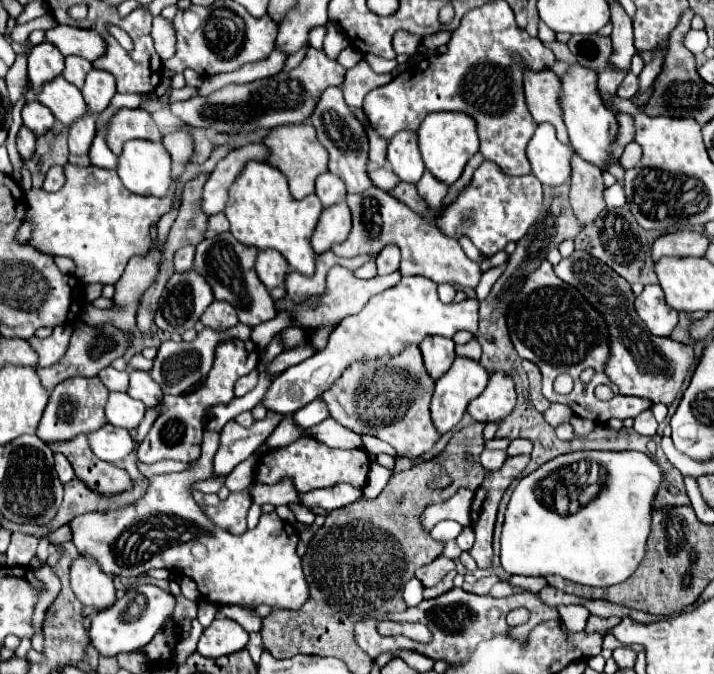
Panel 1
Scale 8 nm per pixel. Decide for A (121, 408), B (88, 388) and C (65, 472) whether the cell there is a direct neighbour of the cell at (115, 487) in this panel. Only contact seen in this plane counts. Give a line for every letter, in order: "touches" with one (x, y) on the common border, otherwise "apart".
A: apart
B: touches (66, 440)
C: touches (67, 460)

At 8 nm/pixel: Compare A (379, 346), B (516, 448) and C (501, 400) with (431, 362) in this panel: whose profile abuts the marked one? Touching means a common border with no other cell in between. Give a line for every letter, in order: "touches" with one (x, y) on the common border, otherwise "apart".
A: touches (435, 335)
B: apart
C: apart

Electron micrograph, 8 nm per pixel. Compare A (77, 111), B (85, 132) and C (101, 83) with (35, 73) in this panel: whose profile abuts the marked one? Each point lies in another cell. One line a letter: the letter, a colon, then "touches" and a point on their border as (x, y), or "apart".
A: touches (46, 83)
B: apart
C: apart

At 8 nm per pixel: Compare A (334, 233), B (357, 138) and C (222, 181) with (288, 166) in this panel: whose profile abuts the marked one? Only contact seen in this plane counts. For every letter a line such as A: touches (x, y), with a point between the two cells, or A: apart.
A: apart
B: touches (320, 143)
C: touches (266, 149)

